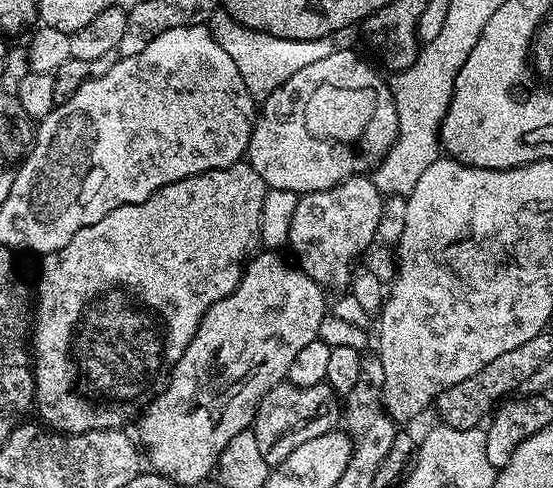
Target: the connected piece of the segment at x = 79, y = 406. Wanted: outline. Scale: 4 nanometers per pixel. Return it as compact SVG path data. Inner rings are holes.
M247 161L235 162L221 170L207 170L205 174L195 174L189 178L178 180L174 184L166 184L158 192L154 192L144 202L130 204L122 208L114 208L98 224L90 224L90 228L82 228L62 248L43 255L40 266L40 283L34 286L34 298L40 303L34 306L34 333L30 342L34 347L34 377L36 380L35 413L40 413L39 421L47 429L61 434L81 434L95 430L119 430L127 427L127 422L137 417L147 407L150 398L164 389L165 375L171 372L182 360L182 352L190 344L202 316L218 300L230 296L236 290L241 276L244 275L246 263L257 253L260 246L260 221L262 220L262 200L269 189L262 176L254 172Z

